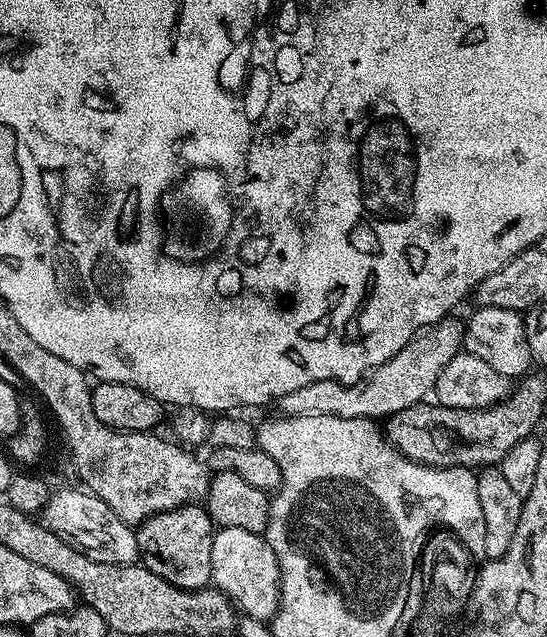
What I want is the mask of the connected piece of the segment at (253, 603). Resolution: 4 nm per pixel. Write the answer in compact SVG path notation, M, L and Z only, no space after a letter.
M237 526L218 528L212 538L212 584L225 593L242 616L273 621L280 602L280 566L276 562L276 554L272 554L272 546L268 546L265 535L240 530Z

